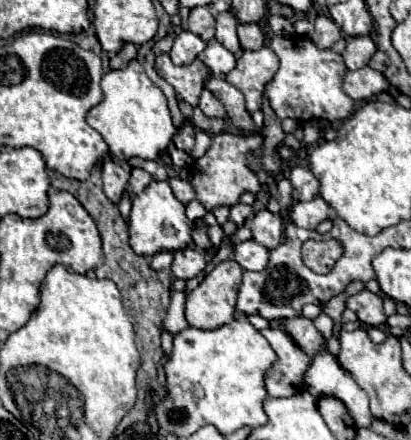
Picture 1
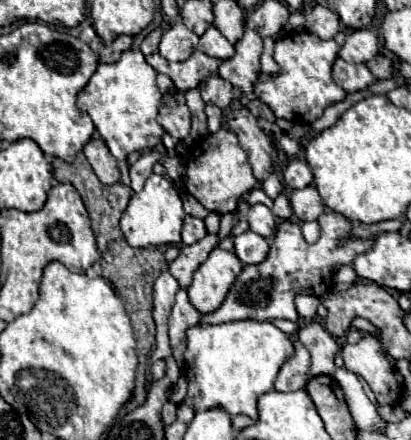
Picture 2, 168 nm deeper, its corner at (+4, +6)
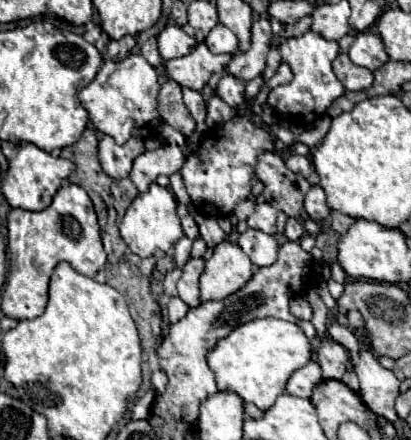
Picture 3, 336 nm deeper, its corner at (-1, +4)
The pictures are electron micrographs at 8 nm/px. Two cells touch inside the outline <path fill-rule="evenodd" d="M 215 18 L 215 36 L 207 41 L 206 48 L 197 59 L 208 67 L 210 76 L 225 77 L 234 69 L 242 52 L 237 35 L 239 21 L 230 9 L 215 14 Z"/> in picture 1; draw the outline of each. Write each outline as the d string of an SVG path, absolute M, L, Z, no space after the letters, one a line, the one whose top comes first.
M229 9L223 13L215 14L215 18L215 36L213 39L222 43L231 53L240 55L242 50L237 35L239 21L238 18L235 17L234 12L231 12Z
M213 38L207 41L206 48L197 57L208 67L210 76L213 77L225 77L236 66L237 58L238 55L231 53Z

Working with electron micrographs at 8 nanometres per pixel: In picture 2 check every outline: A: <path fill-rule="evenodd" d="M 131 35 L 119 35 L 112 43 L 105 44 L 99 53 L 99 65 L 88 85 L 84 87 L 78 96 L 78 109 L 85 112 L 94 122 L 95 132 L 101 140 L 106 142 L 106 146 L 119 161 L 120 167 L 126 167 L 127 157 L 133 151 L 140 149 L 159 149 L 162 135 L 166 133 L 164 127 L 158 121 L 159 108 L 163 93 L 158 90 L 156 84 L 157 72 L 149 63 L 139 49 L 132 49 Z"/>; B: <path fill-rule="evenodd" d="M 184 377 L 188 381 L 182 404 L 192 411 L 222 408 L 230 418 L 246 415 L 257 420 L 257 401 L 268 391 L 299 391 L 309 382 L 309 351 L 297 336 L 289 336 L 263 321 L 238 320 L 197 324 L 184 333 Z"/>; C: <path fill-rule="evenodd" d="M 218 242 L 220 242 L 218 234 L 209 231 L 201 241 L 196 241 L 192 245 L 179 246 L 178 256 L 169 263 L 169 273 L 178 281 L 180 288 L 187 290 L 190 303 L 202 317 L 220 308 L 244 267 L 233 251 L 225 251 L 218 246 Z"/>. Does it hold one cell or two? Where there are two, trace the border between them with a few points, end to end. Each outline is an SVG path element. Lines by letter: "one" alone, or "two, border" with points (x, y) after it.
A: two, border (131, 48), (128, 48), (114, 62), (99, 62)
B: two, border (289, 336), (288, 342), (292, 347), (292, 351), (277, 372), (273, 383), (274, 389)
C: two, border (217, 245), (195, 269), (187, 289)

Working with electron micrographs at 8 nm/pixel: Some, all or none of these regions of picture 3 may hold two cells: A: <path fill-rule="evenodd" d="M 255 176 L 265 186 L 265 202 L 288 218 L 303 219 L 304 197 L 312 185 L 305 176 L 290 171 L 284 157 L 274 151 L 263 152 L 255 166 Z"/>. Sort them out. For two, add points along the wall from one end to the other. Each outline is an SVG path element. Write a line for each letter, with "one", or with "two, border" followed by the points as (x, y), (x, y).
A: one

